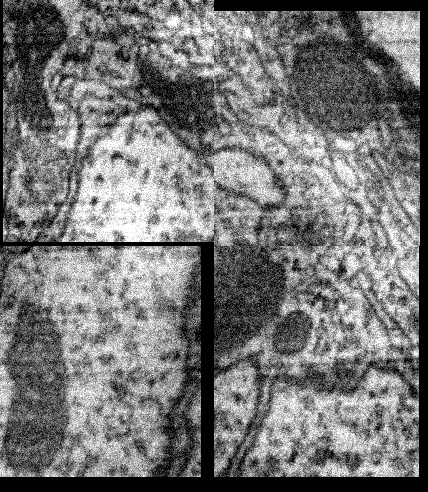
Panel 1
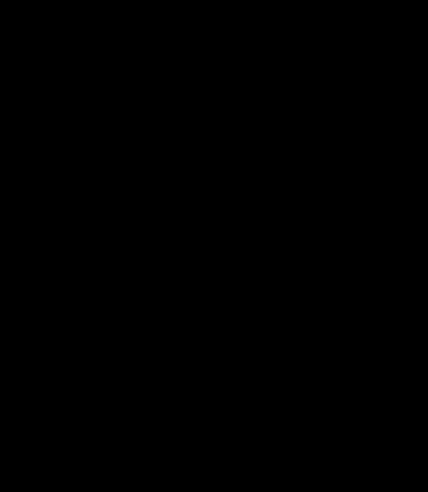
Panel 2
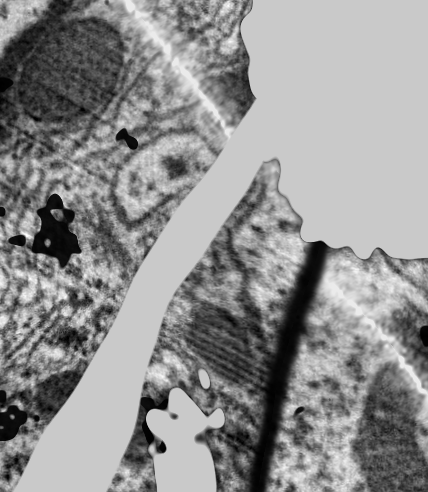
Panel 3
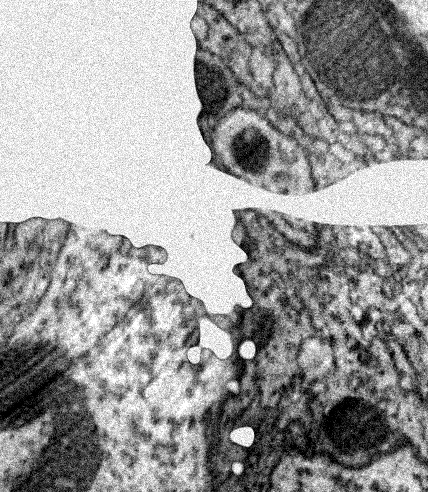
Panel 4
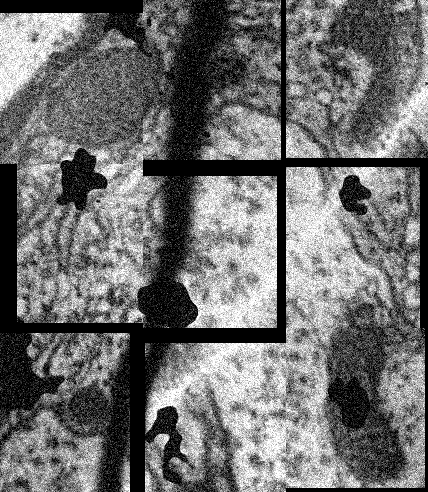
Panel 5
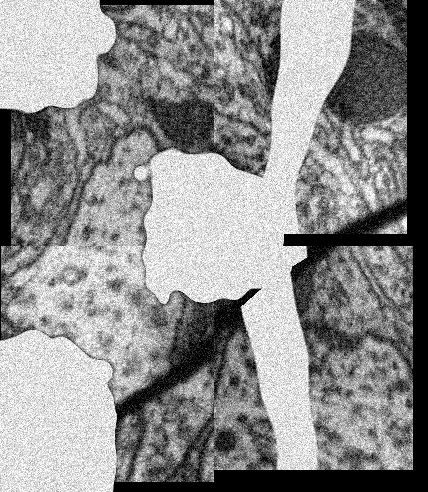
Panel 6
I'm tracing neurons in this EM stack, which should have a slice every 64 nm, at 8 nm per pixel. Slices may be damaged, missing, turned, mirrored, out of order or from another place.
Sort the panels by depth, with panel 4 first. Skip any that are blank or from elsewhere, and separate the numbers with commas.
4, 3, 5, 1, 6

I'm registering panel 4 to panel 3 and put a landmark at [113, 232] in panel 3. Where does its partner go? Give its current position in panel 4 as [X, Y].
[311, 243]

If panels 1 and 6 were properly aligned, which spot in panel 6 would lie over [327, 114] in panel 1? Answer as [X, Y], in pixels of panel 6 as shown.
[355, 107]

